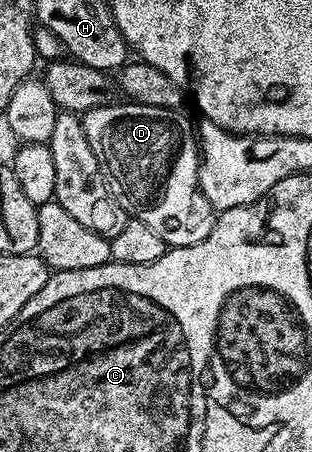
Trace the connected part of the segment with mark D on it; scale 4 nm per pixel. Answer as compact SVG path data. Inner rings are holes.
M111 102L88 110L82 116L88 146L100 162L110 193L120 202L127 217L144 222L164 238L170 248L196 246L212 234L216 209L206 201L198 189L198 142L195 129L181 115L181 111L160 106L144 106L133 102Z

